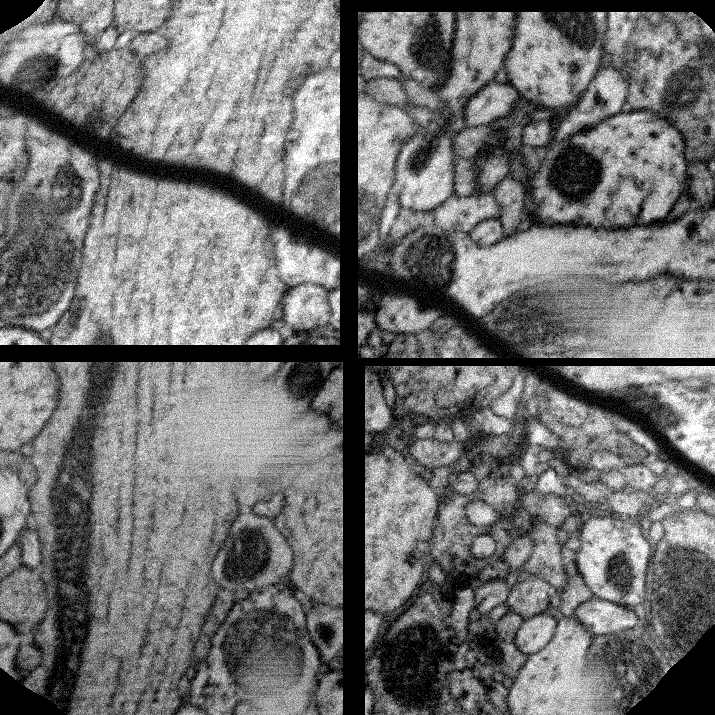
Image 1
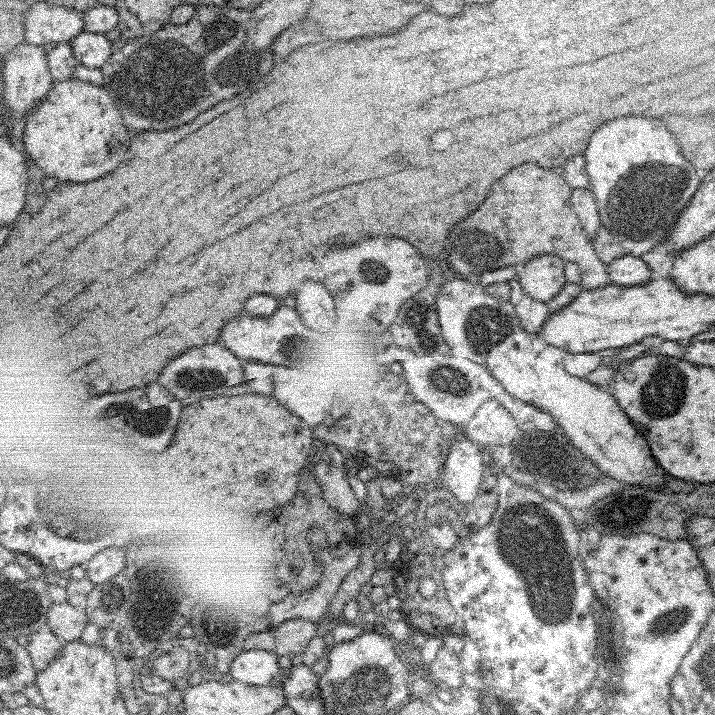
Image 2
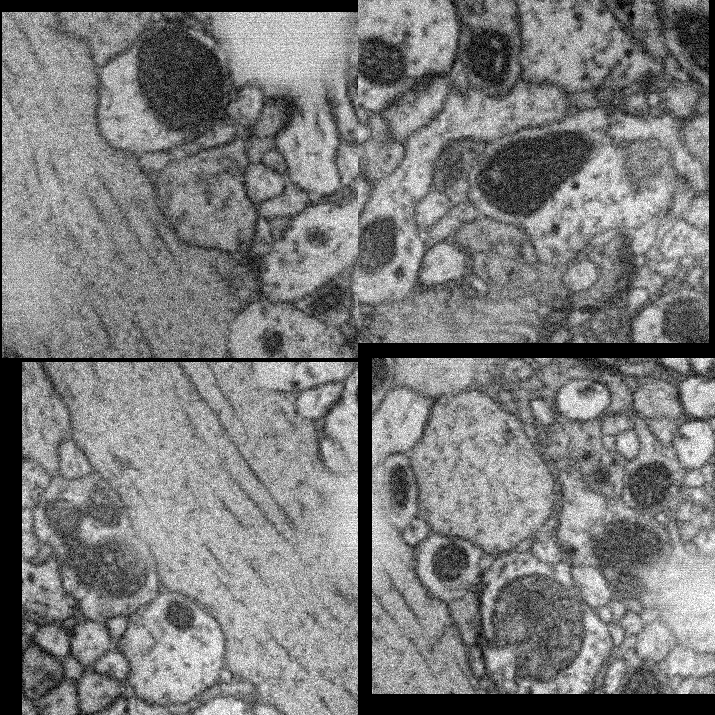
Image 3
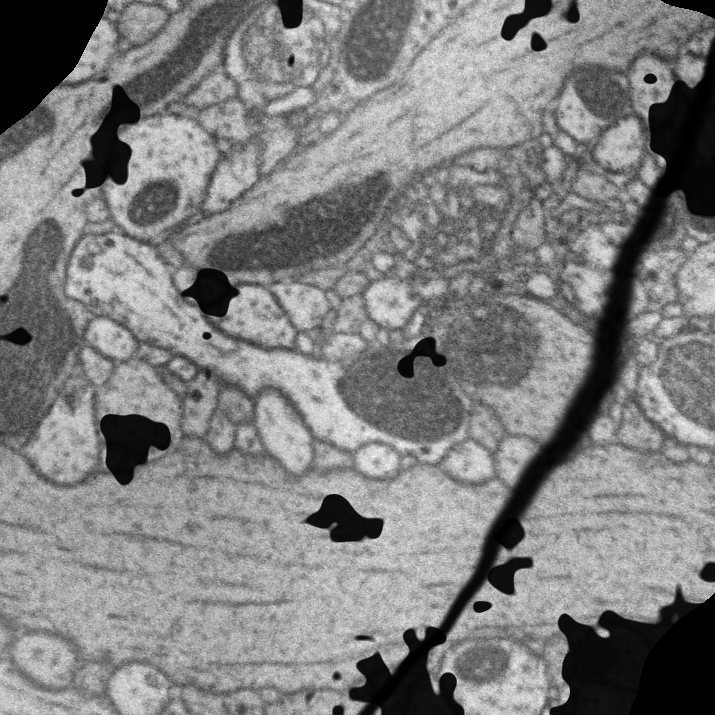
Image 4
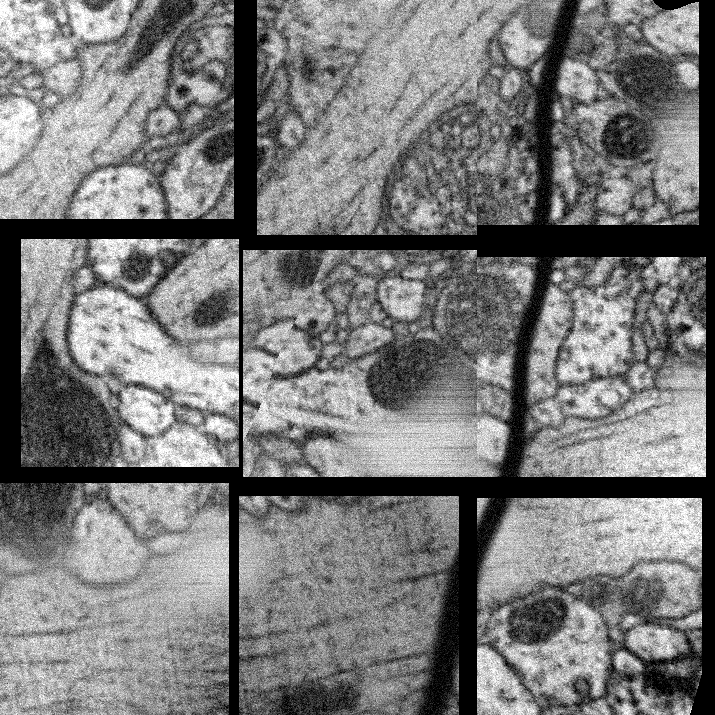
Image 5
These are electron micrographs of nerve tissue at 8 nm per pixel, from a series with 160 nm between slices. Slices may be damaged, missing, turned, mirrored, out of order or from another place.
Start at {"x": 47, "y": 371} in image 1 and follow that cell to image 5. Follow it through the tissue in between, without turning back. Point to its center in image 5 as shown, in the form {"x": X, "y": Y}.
{"x": 558, "y": 642}

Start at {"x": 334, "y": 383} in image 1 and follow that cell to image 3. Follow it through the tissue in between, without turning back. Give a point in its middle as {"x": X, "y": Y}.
{"x": 394, "y": 428}

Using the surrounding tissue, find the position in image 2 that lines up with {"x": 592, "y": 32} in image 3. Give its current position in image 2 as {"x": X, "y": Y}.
{"x": 666, "y": 616}

